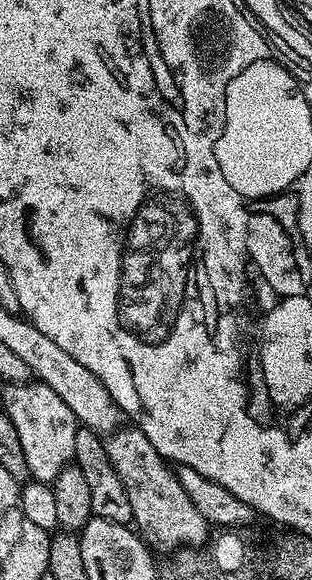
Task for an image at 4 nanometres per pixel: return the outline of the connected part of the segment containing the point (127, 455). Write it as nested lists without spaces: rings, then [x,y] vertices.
[[[130,428],[127,434],[109,439],[106,451],[112,460],[112,468],[116,468],[116,476],[120,476],[120,484],[124,484],[124,492],[128,492],[133,525],[147,546],[155,551],[198,548],[211,537],[211,524],[200,516],[188,493],[180,486],[175,471],[165,458],[160,457],[156,448],[152,448],[142,430]]]

